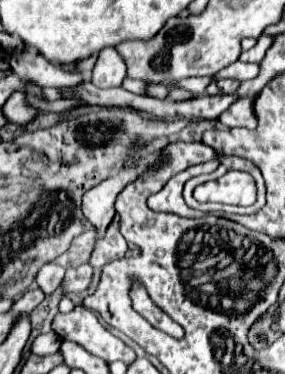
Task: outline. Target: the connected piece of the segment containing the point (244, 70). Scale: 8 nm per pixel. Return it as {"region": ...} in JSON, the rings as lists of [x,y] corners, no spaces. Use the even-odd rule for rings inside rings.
{"region":[[[235,62],[231,66],[227,66],[225,70],[221,70],[219,74],[215,74],[215,80],[221,80],[221,78],[235,78],[239,82],[243,80],[251,80],[251,78],[257,78],[257,72],[259,72],[259,66],[257,64],[243,64],[243,62]]]}

